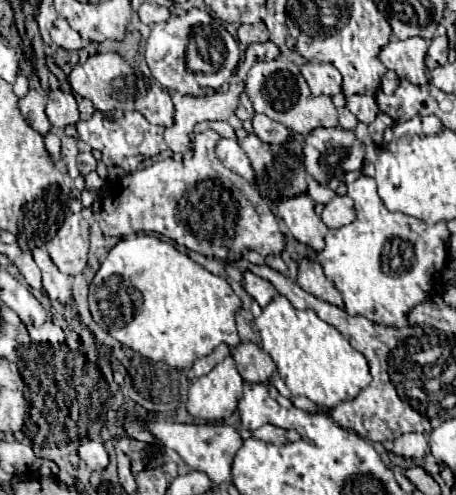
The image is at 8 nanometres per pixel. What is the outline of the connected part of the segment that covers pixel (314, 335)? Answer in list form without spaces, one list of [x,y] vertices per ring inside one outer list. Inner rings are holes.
[[[274,295],[256,319],[262,337],[262,349],[274,359],[280,377],[294,397],[302,395],[322,407],[334,407],[354,399],[370,385],[366,357],[356,351],[348,339],[332,325],[324,323],[312,309],[296,309],[284,295]]]

